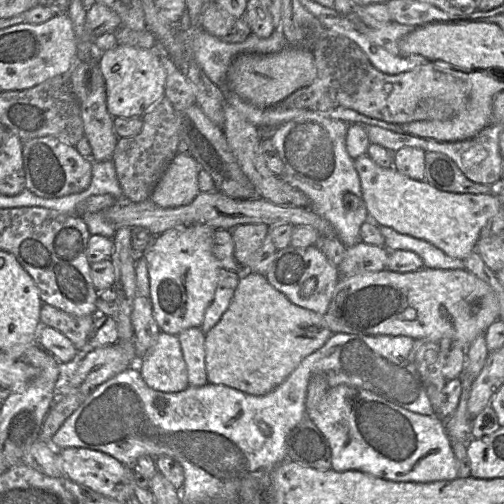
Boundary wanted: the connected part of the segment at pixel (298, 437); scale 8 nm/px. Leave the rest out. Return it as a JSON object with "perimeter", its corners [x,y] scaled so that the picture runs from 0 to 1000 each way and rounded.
{"perimeter":[[[603,827],[573,859],[567,875],[567,907],[569,913],[603,927],[659,933],[653,881],[611,827]]]}

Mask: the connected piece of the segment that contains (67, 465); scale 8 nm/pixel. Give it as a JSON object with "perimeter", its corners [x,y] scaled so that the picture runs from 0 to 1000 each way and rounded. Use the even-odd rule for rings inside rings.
{"perimeter":[[[135,887],[111,895],[119,907],[125,942],[139,952],[179,968],[194,980],[256,998],[262,970],[264,933],[226,907],[173,889]]]}

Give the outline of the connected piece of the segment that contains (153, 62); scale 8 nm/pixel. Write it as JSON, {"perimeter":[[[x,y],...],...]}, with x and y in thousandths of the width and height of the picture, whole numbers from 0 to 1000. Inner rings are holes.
{"perimeter":[[[232,91],[194,109],[208,159],[212,216],[224,232],[282,232],[327,188],[329,141],[315,97]]]}

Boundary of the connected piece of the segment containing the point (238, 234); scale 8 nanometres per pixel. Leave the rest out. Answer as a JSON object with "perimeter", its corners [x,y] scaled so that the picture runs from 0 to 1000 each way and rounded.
{"perimeter":[[[522,442],[478,444],[458,456],[464,506],[480,532],[490,532],[496,512],[518,490],[534,450]]]}

